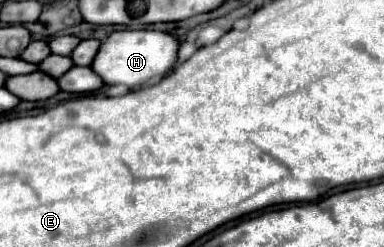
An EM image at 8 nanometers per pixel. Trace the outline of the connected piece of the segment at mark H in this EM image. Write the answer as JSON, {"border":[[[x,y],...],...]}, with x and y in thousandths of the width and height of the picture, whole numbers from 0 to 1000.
{"border":[[[297,126],[260,190],[245,231],[240,279],[271,320],[276,344],[333,344],[339,360],[359,360],[380,344],[396,312],[427,312],[448,287],[464,247],[469,166],[443,134],[422,126]]]}

